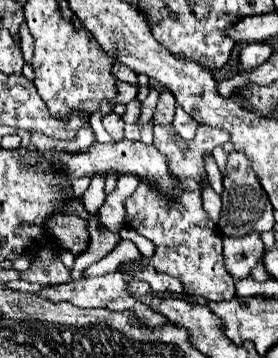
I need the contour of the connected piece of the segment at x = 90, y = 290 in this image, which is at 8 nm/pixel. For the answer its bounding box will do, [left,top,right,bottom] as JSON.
[37,272,169,326]

